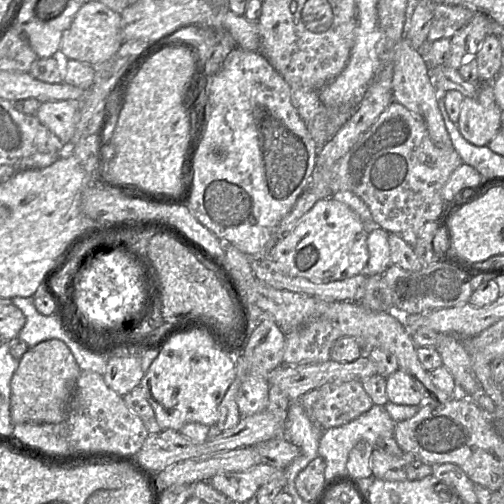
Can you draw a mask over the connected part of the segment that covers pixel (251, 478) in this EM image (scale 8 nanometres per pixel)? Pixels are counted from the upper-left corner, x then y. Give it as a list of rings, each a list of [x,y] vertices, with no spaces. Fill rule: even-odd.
[[[260,463],[244,472],[223,472],[208,483],[218,492],[237,503],[246,503],[268,482],[285,476],[285,471]]]

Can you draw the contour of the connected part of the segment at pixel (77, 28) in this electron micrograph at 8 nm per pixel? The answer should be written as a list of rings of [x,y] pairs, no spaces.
[[[85,2],[75,15],[71,25],[63,32],[60,42],[60,55],[96,66],[110,59],[123,44],[122,21],[120,13],[100,2]]]

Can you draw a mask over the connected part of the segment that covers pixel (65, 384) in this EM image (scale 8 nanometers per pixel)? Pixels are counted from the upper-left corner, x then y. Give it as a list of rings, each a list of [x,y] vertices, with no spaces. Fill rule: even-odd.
[[[45,340],[30,347],[19,360],[11,380],[10,416],[13,424],[62,422],[68,415],[80,373],[72,352],[61,340]]]

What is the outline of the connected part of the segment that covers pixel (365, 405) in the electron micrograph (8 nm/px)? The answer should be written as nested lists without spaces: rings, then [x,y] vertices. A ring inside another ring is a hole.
[[[361,382],[328,383],[319,388],[320,397],[311,408],[310,420],[321,429],[344,425],[372,406]]]

